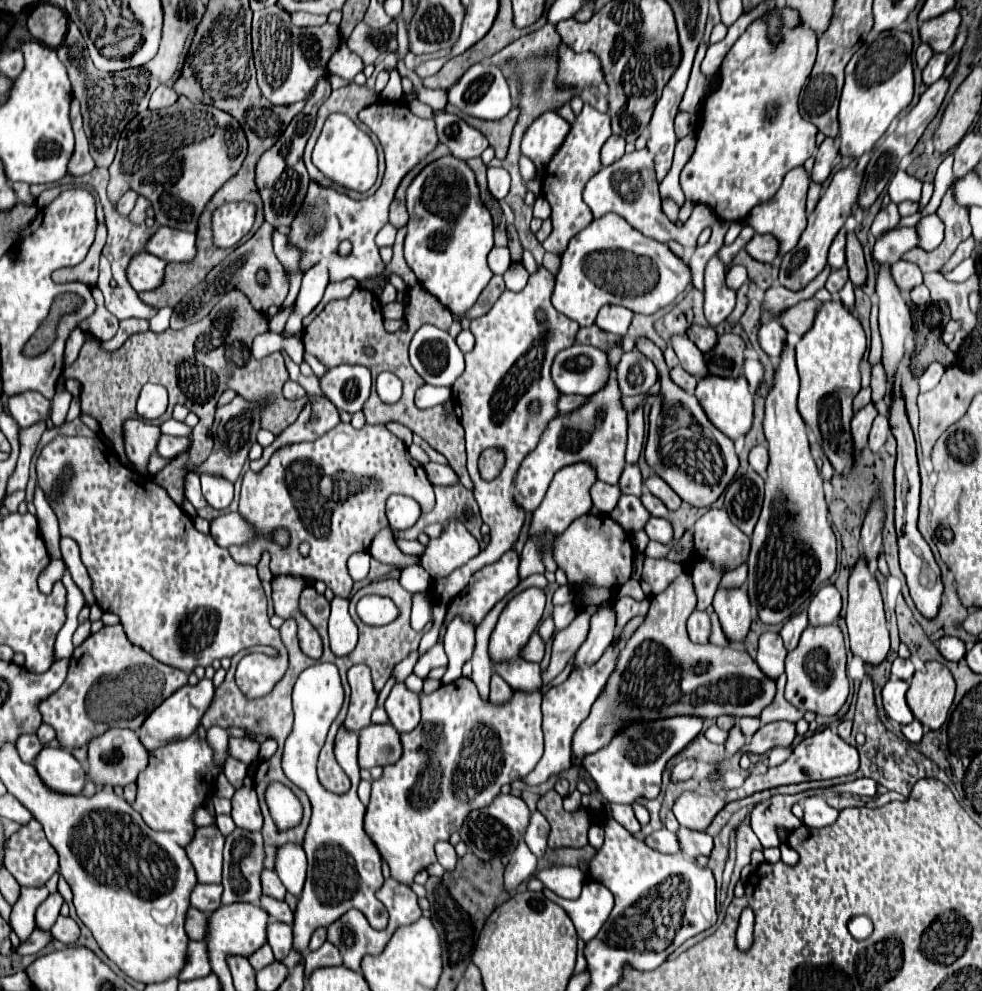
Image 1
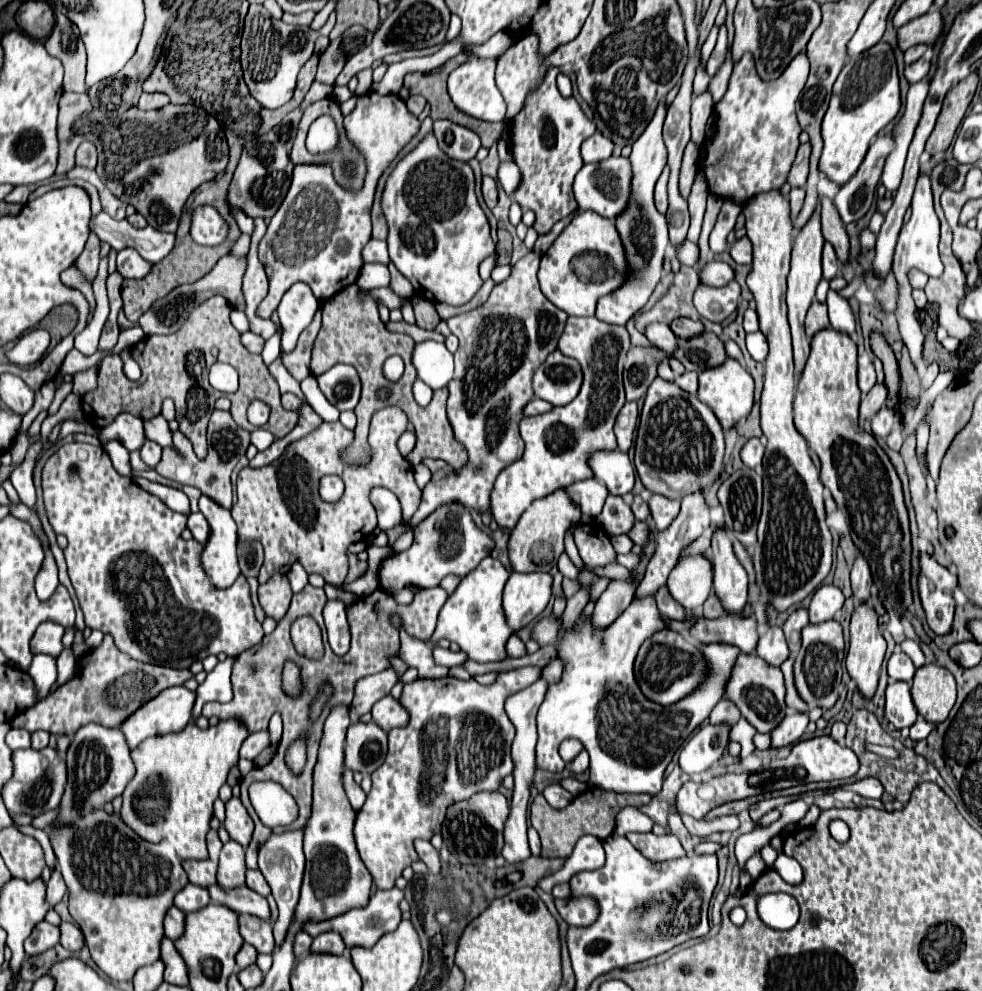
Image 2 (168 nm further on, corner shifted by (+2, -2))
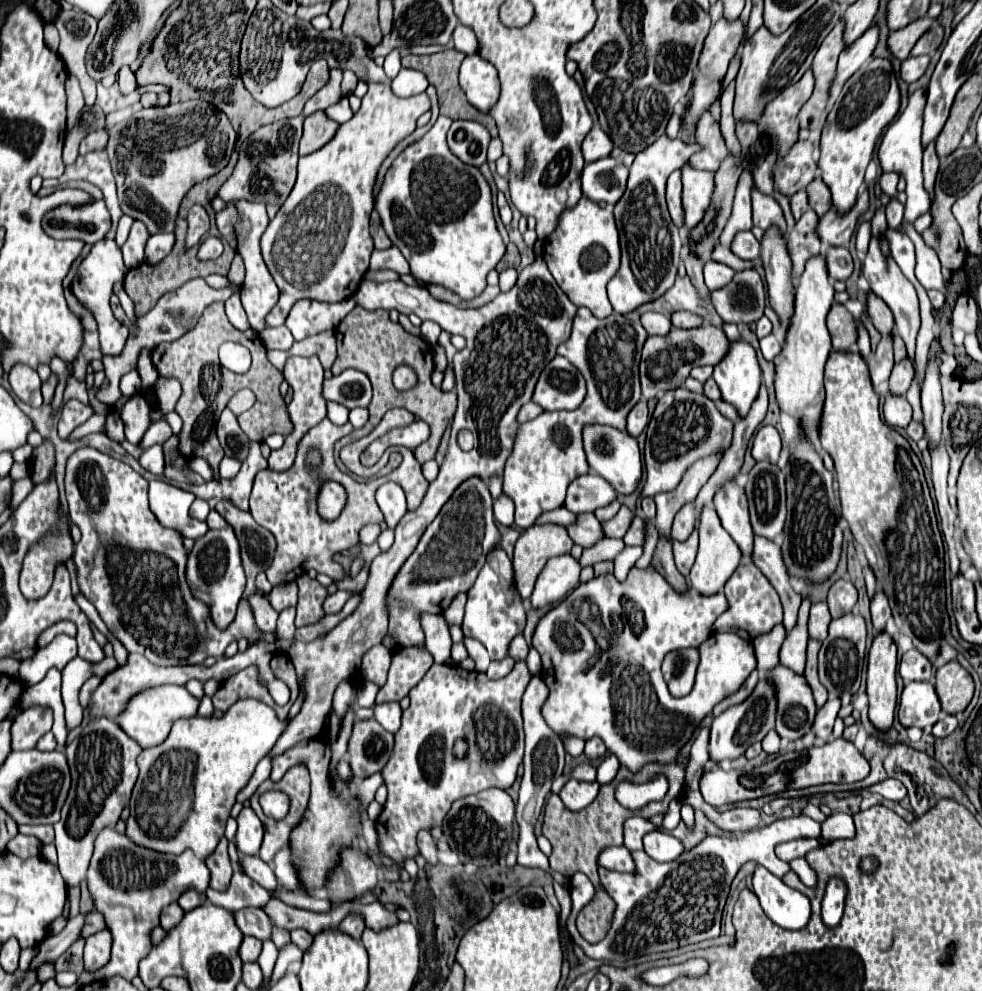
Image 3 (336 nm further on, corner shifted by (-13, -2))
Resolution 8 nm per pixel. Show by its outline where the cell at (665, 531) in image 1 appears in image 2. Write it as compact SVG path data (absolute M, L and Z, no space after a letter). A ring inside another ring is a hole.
M636 521L634 527L632 527L632 531L628 535L632 537L632 541L636 545L644 545L644 541L648 541L650 533L652 533L652 529L650 529L650 525L646 521Z

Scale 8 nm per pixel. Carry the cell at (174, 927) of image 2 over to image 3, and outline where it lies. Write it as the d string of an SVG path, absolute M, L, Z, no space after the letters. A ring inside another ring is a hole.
M171 903L171 905L167 905L167 909L163 909L163 913L159 915L159 925L161 925L165 931L169 931L169 929L173 929L173 927L181 921L181 917L183 917L183 909L181 909L177 903Z

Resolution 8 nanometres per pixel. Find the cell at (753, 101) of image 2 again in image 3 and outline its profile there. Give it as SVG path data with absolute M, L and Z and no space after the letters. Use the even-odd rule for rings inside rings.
M807 71L801 77L801 81L785 89L775 101L771 101L771 105L767 105L761 121L761 131L777 137L779 155L787 153L791 145L797 141L799 131L797 113L801 105L811 97L811 91L813 91L813 75L811 71Z

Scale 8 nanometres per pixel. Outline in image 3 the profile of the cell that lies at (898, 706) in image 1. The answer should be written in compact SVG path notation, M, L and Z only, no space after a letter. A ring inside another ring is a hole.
M909 683L899 703L899 721L903 727L931 727L941 715L941 703L931 683Z

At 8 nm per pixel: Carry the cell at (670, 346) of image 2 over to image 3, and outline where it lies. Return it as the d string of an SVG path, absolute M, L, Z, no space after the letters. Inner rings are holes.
M647 311L641 315L641 325L649 335L665 335L671 329L671 319L653 311Z

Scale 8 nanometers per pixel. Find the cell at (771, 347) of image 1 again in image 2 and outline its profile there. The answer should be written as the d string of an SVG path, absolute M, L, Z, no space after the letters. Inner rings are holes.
M760 331L746 335L746 347L756 361L764 361L764 357L768 355L768 341L764 341L764 335Z

